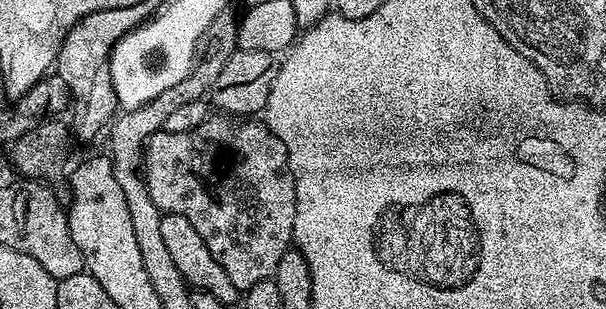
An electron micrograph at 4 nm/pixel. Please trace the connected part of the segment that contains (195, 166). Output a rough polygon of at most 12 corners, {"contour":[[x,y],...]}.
{"contour":[[255,118],[160,130],[143,181],[245,293],[292,247],[295,179]]}

